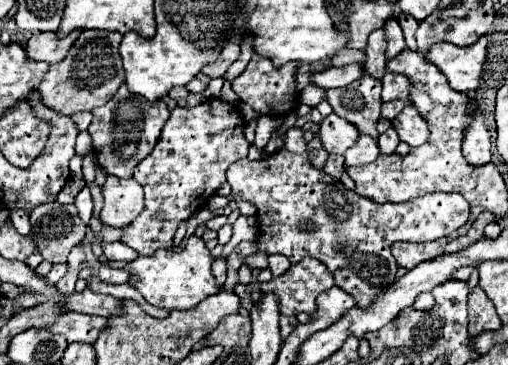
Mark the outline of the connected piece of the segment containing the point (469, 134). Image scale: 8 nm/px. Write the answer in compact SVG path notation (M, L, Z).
M476 108L476 112L472 114L472 124L470 128L466 128L466 136L464 136L464 144L462 144L462 152L464 158L470 166L484 166L490 162L492 152L490 152L490 132L484 124L484 114Z

